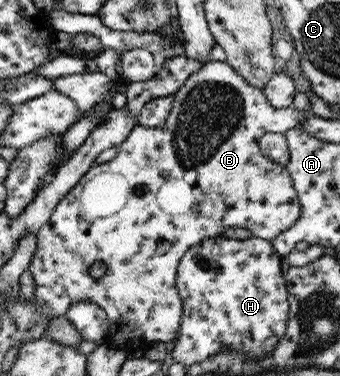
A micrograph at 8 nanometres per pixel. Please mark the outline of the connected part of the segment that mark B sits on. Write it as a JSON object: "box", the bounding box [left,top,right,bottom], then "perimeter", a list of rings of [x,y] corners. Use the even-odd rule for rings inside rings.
{"box":[28,61,314,353],"perimeter":[[[207,61],[202,64],[198,71],[194,71],[192,75],[189,75],[184,80],[184,84],[171,97],[172,107],[170,113],[168,113],[166,121],[159,128],[132,128],[120,146],[116,147],[117,152],[113,159],[102,164],[90,166],[89,171],[86,171],[78,179],[74,187],[71,187],[70,191],[67,191],[66,195],[63,195],[62,199],[58,200],[52,213],[48,216],[46,225],[42,225],[36,230],[36,248],[34,248],[34,254],[32,254],[30,262],[28,262],[28,271],[32,273],[32,279],[35,281],[32,306],[36,311],[42,309],[46,317],[53,318],[64,315],[66,309],[72,303],[78,303],[78,301],[94,303],[106,313],[107,330],[99,341],[111,349],[121,350],[126,353],[145,349],[152,342],[174,342],[174,339],[178,337],[180,317],[182,317],[182,302],[175,288],[176,268],[183,253],[189,247],[203,239],[221,237],[222,231],[226,227],[241,227],[250,231],[254,237],[270,241],[281,231],[290,227],[290,224],[293,224],[294,220],[296,220],[296,216],[300,214],[299,201],[285,166],[281,166],[262,156],[257,141],[260,139],[260,135],[264,135],[264,133],[282,134],[288,129],[300,127],[300,122],[306,116],[314,116],[313,113],[308,114],[308,112],[298,111],[292,105],[282,109],[272,107],[262,90],[248,85],[232,67],[222,61]],[[94,261],[102,261],[106,266],[106,271],[98,279],[93,279],[88,274],[88,267]]]}

